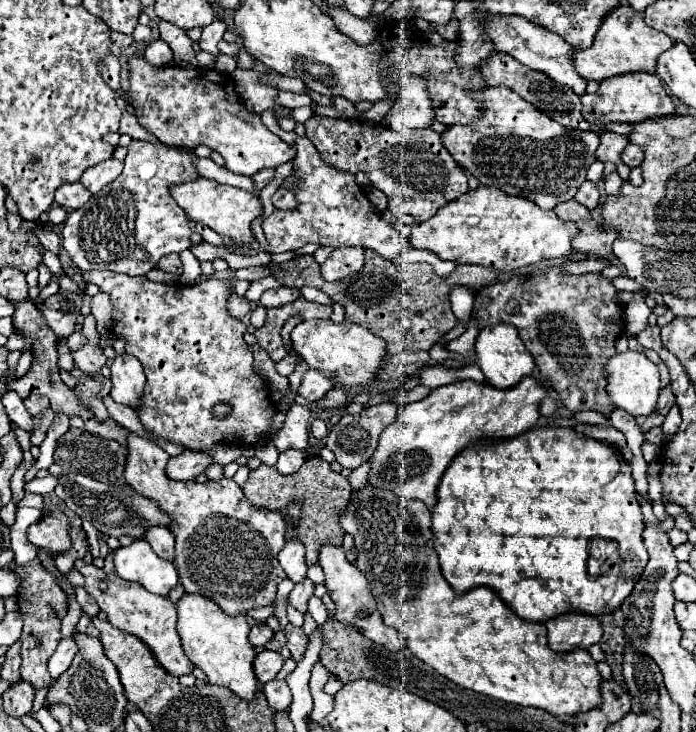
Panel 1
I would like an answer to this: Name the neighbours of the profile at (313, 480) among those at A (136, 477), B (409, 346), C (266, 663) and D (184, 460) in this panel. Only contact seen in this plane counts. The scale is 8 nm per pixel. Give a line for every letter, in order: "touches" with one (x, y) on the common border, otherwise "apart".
A: touches (256, 505)
B: apart
C: apart
D: apart

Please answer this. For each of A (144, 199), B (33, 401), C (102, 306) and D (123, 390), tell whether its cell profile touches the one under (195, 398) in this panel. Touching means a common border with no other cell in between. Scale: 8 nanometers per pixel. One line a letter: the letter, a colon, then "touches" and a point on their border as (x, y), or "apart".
A: touches (114, 272)
B: apart
C: touches (110, 311)
D: touches (144, 374)

